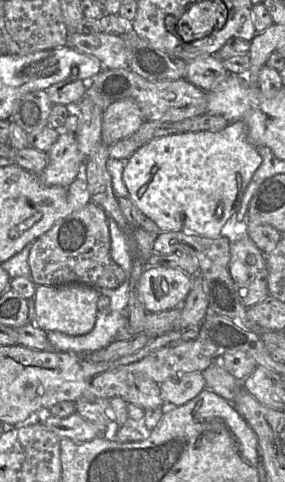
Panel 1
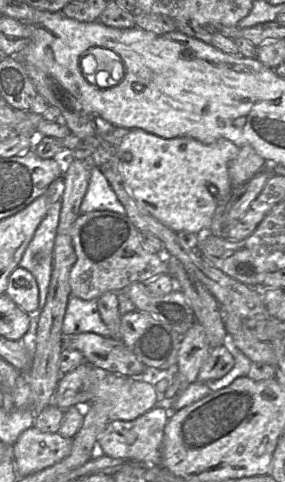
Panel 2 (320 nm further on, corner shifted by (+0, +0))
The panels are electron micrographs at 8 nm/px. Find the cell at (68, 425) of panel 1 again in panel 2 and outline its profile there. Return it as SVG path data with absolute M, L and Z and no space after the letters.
M155 406L145 414L132 421L110 421L98 440L98 454L115 459L161 466L161 447L165 426L170 418L171 411Z

